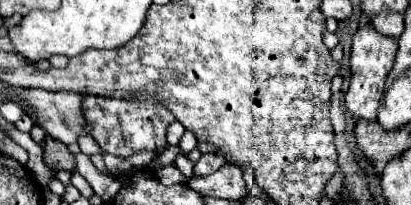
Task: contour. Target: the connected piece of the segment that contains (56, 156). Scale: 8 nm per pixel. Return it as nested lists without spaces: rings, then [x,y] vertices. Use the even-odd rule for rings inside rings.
[[[45,137],[43,141],[43,161],[45,165],[51,169],[51,171],[73,171],[75,169],[75,159],[73,155],[69,153],[67,145],[53,139],[53,137]]]

